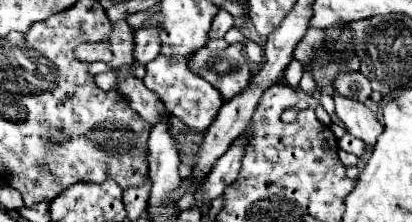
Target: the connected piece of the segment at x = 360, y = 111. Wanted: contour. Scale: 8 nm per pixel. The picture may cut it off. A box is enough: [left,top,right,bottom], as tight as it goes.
[333,91,383,145]

